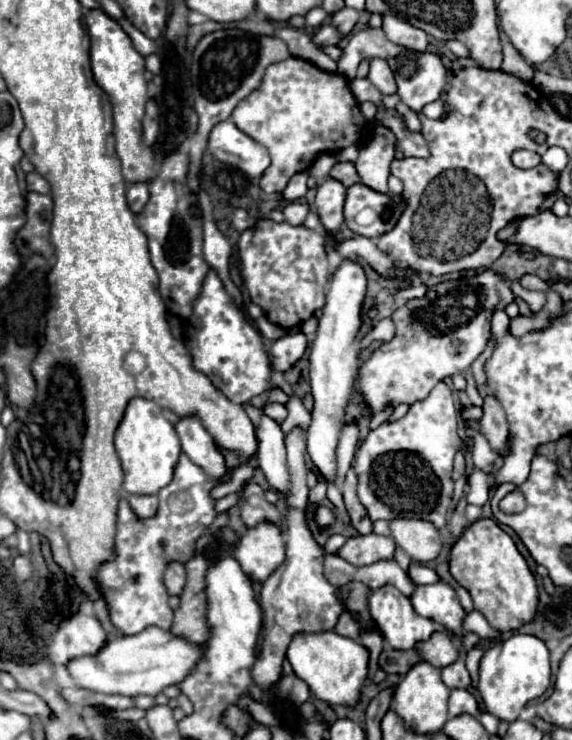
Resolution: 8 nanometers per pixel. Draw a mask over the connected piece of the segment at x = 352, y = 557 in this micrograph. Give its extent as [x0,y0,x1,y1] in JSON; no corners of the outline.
[337,534,395,566]

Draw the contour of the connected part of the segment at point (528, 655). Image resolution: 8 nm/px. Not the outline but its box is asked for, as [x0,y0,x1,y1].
[479,634,551,722]

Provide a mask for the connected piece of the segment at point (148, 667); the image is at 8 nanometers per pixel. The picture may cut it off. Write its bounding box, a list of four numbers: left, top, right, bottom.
[67,626,205,696]

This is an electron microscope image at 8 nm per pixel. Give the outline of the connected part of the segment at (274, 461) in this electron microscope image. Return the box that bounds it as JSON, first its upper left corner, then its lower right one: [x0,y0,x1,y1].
[257,414,291,494]

